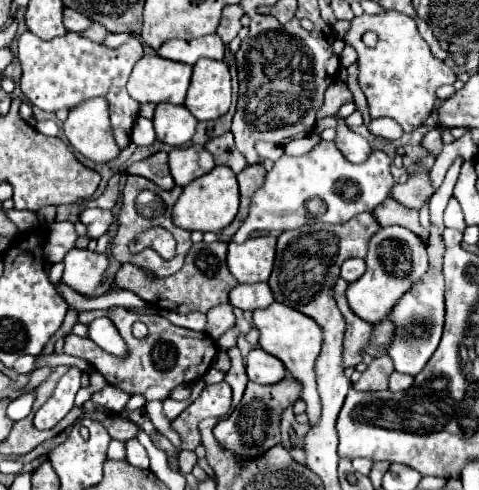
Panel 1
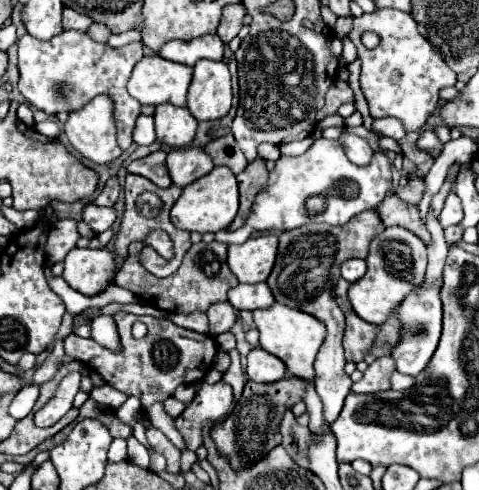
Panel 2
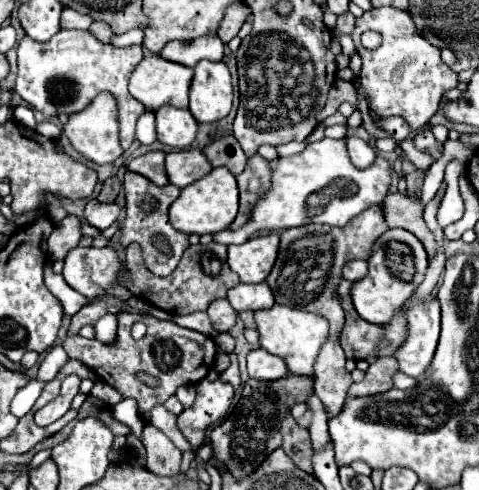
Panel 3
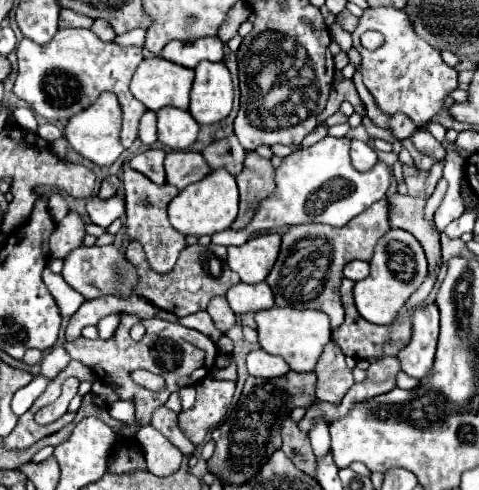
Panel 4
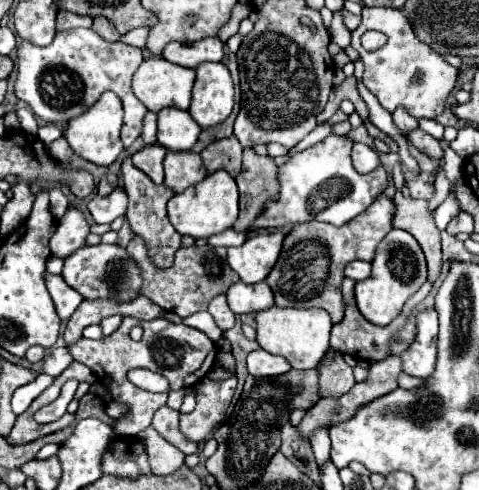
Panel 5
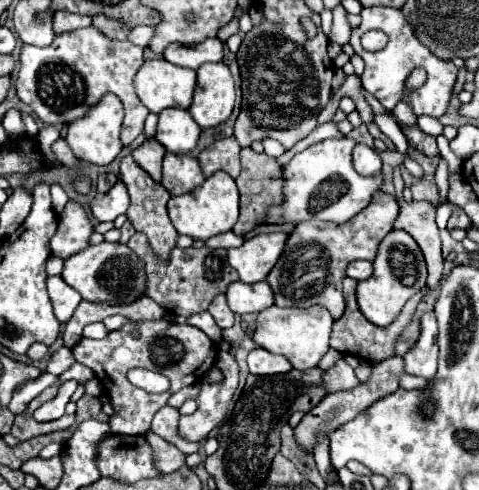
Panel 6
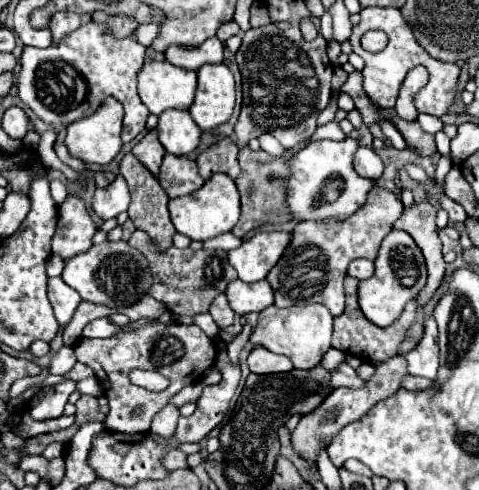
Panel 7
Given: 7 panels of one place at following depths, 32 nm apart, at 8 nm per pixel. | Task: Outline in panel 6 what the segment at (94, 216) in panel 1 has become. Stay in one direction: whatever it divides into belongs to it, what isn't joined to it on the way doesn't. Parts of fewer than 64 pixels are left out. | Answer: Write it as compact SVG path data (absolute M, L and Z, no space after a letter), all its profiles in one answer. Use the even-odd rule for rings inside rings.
M118 180L108 192L98 192L90 204L92 214L100 220L100 222L108 222L108 220L116 220L116 216L124 214L126 208L130 204L130 196L128 190L124 188L122 180Z

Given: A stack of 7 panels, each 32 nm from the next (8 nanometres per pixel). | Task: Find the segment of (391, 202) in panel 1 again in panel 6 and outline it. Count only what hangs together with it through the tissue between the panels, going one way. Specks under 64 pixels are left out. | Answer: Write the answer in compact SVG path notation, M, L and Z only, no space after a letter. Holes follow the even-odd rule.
M395 168L393 173L393 183L395 186L395 196L400 202L400 216L394 222L394 228L406 230L422 248L426 264L428 264L428 292L434 290L442 278L444 272L444 258L442 258L442 244L440 244L440 234L438 226L434 222L436 208L430 202L404 202L401 170Z

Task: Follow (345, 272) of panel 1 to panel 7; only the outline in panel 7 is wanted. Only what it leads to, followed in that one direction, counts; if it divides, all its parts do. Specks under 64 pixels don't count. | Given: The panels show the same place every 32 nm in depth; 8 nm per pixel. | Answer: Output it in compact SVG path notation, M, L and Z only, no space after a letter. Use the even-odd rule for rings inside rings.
M358 258L354 262L350 262L350 268L348 268L348 276L354 276L358 280L366 280L374 274L374 262L372 260L366 260L366 258Z

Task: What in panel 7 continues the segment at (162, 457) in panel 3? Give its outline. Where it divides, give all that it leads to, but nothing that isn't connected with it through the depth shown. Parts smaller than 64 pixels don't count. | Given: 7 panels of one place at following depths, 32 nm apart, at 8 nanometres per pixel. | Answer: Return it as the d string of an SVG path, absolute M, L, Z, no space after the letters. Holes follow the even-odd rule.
M170 450L164 456L164 468L166 470L178 470L178 468L190 468L186 462L186 454L182 450Z

